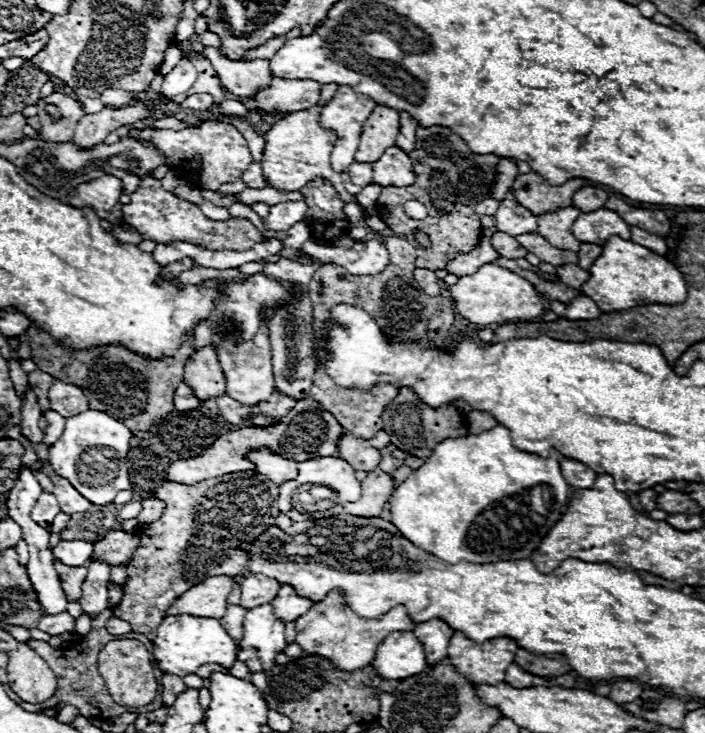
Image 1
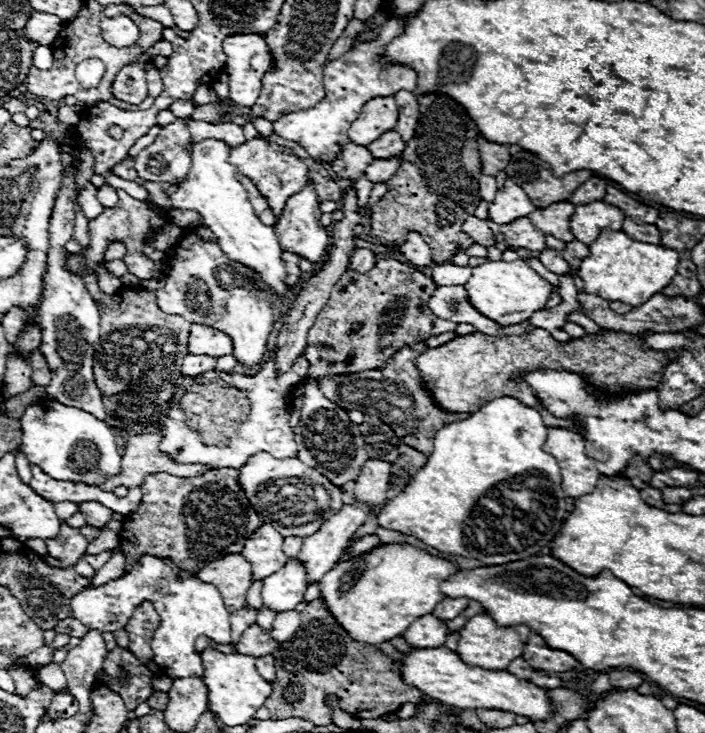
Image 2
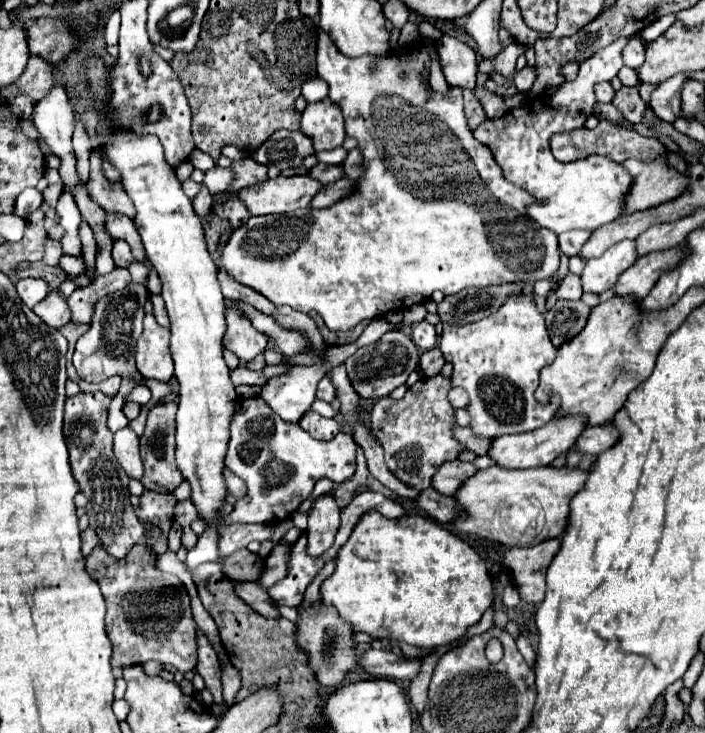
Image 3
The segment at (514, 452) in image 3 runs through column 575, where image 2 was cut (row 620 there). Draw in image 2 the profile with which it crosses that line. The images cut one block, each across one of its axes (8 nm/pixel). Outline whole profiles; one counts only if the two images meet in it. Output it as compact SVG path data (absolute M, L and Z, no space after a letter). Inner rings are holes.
M420 616L404 630L404 640L416 648L436 648L446 642L448 626L444 620L436 620L436 616Z

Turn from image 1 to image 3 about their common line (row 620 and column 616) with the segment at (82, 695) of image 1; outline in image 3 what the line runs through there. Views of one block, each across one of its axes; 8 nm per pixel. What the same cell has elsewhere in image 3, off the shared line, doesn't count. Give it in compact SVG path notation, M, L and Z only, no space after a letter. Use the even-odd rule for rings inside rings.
M622 86L622 90L618 90L612 98L612 104L624 114L626 120L630 120L632 124L640 124L644 118L644 110L646 104L638 94L638 88L626 88Z

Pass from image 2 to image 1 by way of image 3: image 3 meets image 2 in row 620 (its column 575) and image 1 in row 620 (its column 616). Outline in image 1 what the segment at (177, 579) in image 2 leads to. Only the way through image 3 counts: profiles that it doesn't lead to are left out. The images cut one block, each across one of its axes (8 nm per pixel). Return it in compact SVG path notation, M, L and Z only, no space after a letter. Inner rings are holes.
M62 612L58 616L42 616L38 630L50 634L50 636L58 636L64 632L72 632L74 630L74 620L70 618L68 612ZM166 616L158 626L158 636L152 642L152 654L162 672L170 672L176 676L196 674L202 664L218 664L222 668L232 668L238 654L238 644L232 640L222 624L214 618L198 618L198 616Z

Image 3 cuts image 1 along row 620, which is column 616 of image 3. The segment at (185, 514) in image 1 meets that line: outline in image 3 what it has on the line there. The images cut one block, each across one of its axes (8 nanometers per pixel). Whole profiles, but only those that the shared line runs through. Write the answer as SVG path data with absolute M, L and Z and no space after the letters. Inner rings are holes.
M600 120L594 130L588 130L586 126L582 126L582 128L570 130L570 132L554 134L550 138L550 146L552 146L552 154L560 162L574 162L574 160L586 158L590 154L600 154L600 156L606 156L606 158L616 160L616 162L624 162L628 158L652 160L654 156L658 156L658 152L664 152L664 146L658 140L644 138L644 136L636 134L632 128L622 128L622 126L616 126L612 122L606 122L606 120Z

